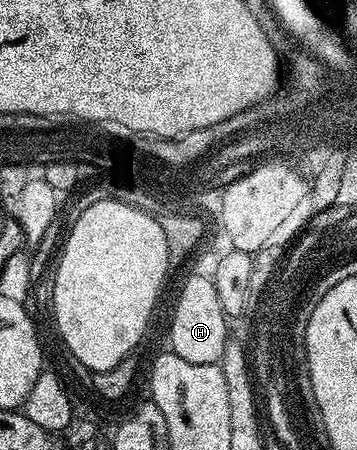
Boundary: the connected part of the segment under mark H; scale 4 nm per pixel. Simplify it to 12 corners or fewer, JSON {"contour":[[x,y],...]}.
{"contour":[[192,274],[172,312],[171,351],[223,361],[230,320],[210,277]]}

